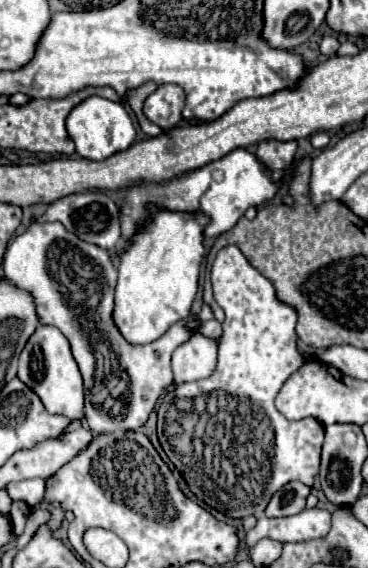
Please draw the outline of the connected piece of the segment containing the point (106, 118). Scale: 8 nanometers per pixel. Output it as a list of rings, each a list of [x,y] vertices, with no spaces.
[[[88,96],[74,106],[66,118],[66,128],[76,144],[76,154],[88,160],[104,160],[120,150],[126,150],[136,138],[136,130],[126,106],[100,96]]]

